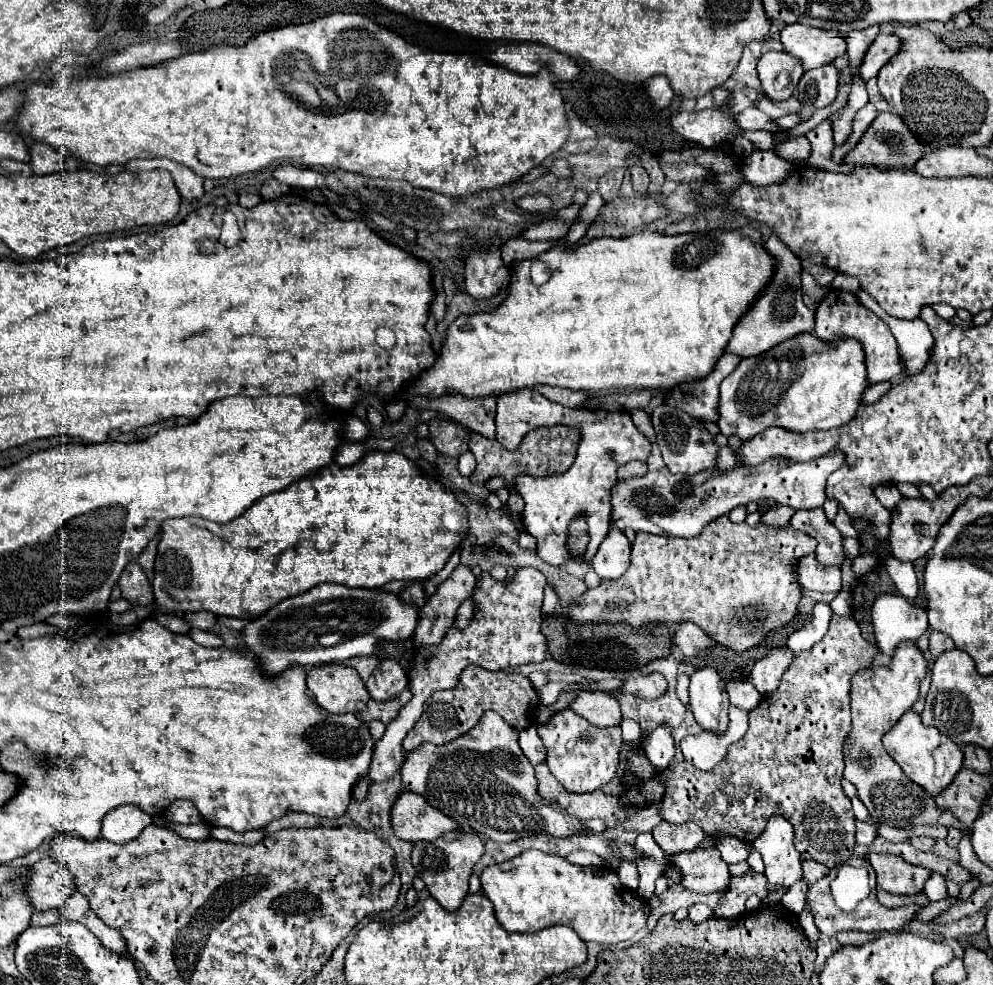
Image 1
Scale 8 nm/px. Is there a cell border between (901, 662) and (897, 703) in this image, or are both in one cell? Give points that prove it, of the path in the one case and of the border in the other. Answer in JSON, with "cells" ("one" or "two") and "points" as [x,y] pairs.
{"cells":"one","points":[[896,683]]}

